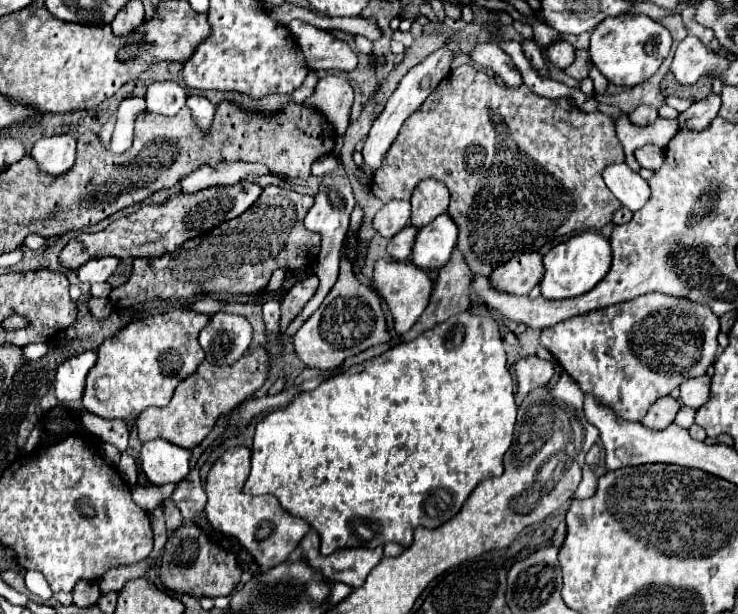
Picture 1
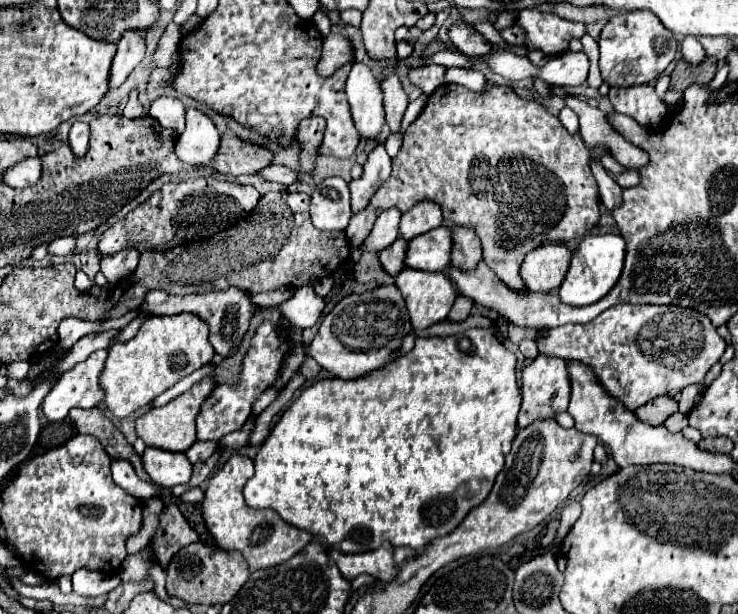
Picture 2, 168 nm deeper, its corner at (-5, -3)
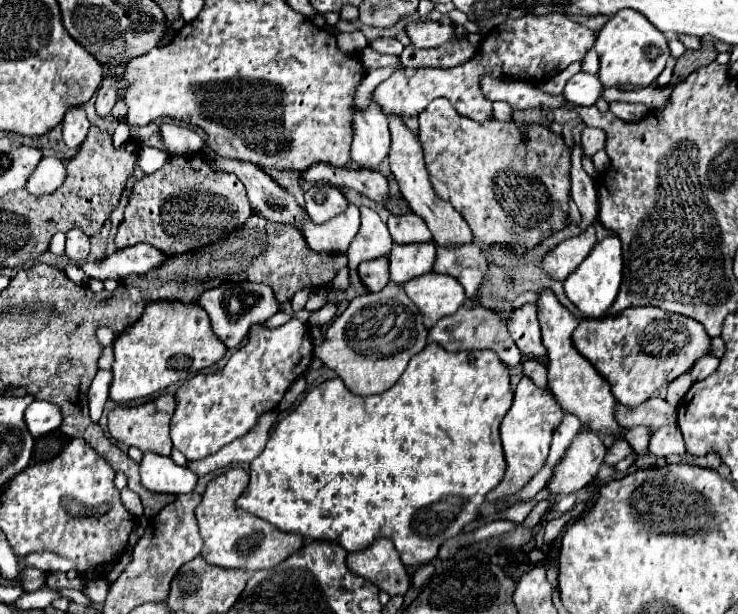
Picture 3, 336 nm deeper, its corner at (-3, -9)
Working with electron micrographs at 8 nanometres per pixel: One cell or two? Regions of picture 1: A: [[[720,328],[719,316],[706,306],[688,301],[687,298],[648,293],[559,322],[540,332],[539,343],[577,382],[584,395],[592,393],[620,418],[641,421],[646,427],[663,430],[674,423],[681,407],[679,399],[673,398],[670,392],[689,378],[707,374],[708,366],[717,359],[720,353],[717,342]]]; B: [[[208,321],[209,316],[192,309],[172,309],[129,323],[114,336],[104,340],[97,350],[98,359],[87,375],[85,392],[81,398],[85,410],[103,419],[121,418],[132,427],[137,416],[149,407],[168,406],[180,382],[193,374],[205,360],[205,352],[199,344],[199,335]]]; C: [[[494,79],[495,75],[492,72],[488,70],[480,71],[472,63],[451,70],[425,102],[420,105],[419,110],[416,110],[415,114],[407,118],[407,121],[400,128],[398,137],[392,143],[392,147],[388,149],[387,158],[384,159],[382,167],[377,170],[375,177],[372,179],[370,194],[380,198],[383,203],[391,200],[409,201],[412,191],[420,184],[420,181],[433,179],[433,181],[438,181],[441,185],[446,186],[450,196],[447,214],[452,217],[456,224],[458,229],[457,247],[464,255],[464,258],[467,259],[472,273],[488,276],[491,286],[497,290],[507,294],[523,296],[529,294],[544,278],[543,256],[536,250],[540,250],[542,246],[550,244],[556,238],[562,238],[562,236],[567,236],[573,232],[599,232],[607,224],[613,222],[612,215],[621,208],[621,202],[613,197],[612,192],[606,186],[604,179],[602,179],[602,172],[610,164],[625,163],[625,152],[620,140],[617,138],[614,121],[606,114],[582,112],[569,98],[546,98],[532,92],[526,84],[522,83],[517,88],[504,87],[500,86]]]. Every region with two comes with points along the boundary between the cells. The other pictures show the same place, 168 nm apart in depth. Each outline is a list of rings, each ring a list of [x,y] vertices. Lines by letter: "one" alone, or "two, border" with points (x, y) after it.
A: two, border (669, 395), (660, 396), (646, 410), (641, 417), (641, 421)
B: one
C: two, border (535, 251), (528, 250), (515, 255), (498, 265), (489, 277)

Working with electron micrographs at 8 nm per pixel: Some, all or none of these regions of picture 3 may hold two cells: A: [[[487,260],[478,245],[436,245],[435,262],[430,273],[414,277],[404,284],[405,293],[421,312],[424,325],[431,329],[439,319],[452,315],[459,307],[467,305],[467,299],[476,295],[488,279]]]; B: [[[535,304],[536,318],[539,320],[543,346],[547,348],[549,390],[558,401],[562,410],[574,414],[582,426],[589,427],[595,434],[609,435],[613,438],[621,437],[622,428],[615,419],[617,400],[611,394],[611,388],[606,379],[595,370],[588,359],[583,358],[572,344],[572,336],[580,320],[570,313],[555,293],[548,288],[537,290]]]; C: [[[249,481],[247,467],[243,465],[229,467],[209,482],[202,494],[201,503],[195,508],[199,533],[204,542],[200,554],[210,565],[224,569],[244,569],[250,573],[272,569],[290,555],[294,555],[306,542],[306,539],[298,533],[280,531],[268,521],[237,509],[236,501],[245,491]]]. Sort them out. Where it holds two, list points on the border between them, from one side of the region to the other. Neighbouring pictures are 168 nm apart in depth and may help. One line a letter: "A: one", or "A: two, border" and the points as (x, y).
A: two, border (431, 270), (450, 274), (462, 286), (464, 295), (467, 298)
B: one
C: one

